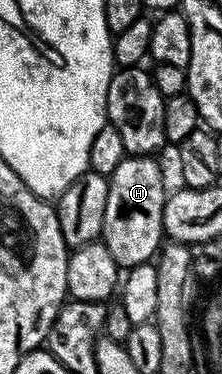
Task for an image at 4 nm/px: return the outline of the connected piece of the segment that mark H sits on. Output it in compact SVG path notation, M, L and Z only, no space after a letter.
M126 156L119 167L109 174L107 211L103 219L100 240L111 251L111 259L122 270L128 271L137 265L152 262L163 245L163 207L167 196L161 169L152 156Z

